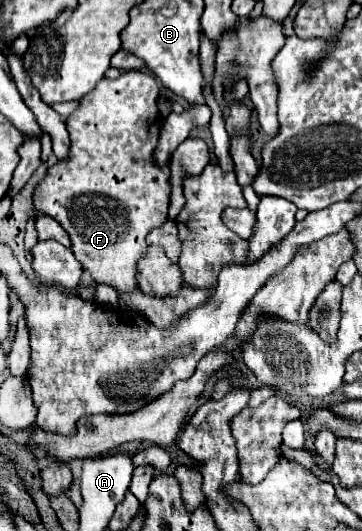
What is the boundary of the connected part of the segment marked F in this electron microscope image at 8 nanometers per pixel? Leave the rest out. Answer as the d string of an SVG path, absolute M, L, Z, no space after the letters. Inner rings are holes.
M124 71L118 79L102 79L88 95L82 97L78 113L66 119L70 133L70 157L56 161L48 169L48 177L38 185L34 193L34 205L38 211L56 219L70 235L72 251L86 271L92 273L96 283L106 283L118 293L138 289L136 263L146 255L146 235L152 227L162 225L168 219L168 165L156 167L150 157L160 135L160 115L156 101L160 97L158 81L148 71Z

